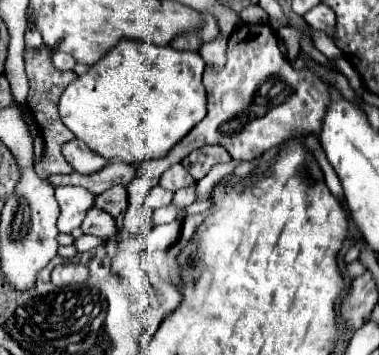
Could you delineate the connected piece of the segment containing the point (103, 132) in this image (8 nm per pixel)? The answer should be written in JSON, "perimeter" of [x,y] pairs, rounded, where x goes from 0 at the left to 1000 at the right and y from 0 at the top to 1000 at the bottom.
{"perimeter":[[[317,110],[253,183],[216,217],[201,217],[164,262],[153,313],[164,346],[222,397],[243,425],[280,448],[332,448],[364,459],[433,442],[517,346],[544,330],[544,251],[533,234],[538,166],[517,144],[470,144],[449,127],[396,127],[364,110]]]}

